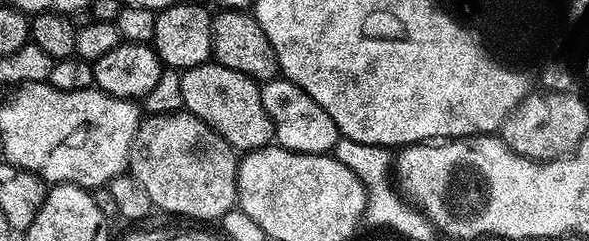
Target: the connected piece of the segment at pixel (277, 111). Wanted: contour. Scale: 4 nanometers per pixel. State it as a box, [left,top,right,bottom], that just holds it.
[259,77,340,155]

